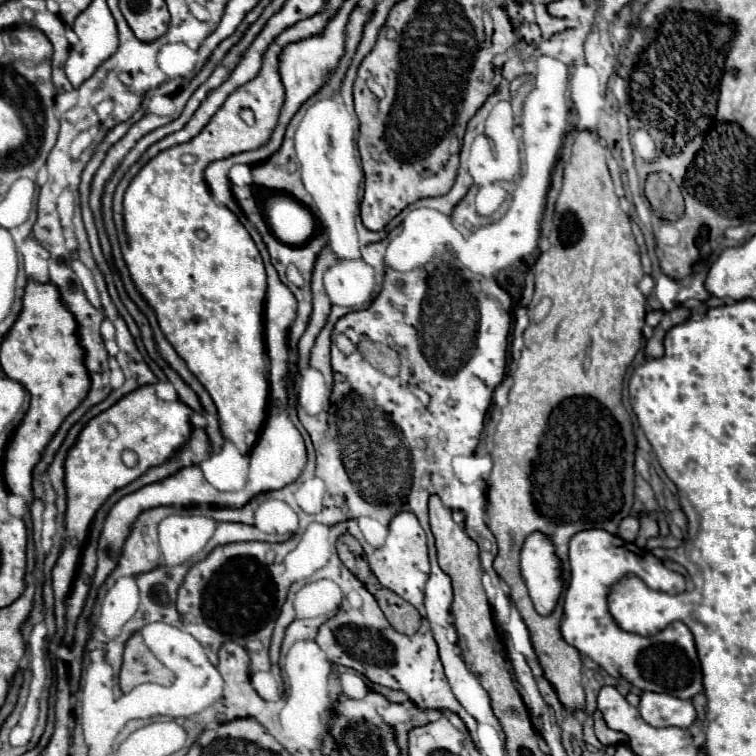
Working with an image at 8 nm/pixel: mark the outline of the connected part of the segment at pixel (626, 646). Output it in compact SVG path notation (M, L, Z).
M583 530L569 542L571 578L563 600L561 634L563 640L575 646L597 662L609 676L625 678L639 690L665 692L677 698L693 698L703 690L701 666L693 634L685 624L671 624L653 638L623 632L607 610L607 594L611 586L625 574L637 574L651 590L679 594L685 590L685 578L667 570L651 552L643 552L633 542L625 542L605 530Z

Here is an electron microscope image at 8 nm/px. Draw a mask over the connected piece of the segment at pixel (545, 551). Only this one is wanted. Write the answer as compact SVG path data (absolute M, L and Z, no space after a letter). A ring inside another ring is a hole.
M535 532L521 550L521 572L539 614L551 614L561 594L561 568L549 536Z

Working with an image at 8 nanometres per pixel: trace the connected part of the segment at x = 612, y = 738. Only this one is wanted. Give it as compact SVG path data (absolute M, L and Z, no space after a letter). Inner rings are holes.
M595 712L595 714L593 714L593 722L595 722L595 736L599 738L599 742L601 742L603 746L627 742L627 736L625 736L625 734L619 734L619 732L607 728L607 724L603 722L603 716L601 716L601 714Z

